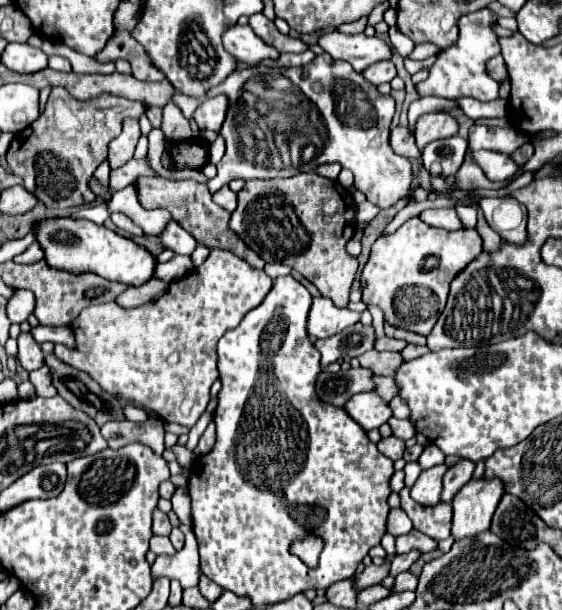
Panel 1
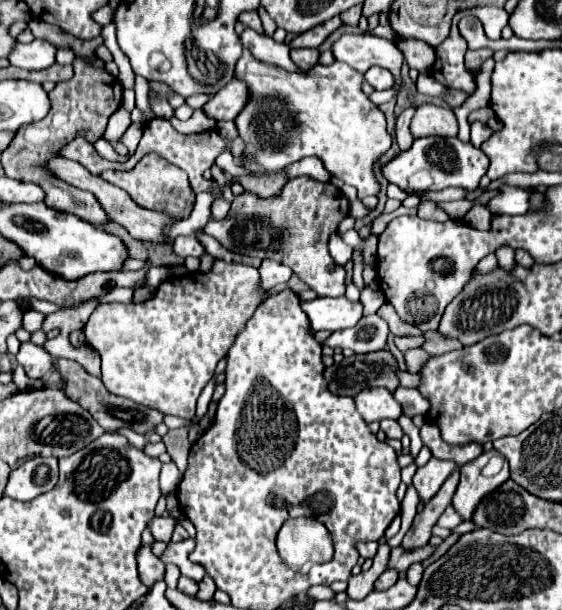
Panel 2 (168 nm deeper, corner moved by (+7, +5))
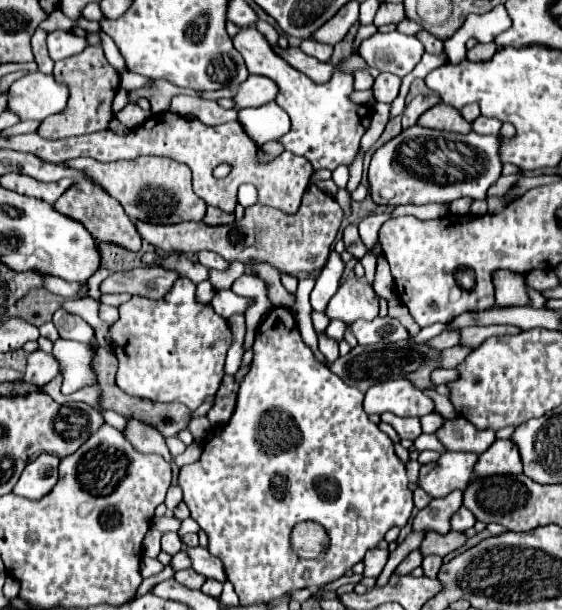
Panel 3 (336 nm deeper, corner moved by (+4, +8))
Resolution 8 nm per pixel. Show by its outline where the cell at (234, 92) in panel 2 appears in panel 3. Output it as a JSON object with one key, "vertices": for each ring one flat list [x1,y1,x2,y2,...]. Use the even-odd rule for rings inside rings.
{"vertices":[[250,75,244,83,238,85,238,93,232,97,236,103,236,109,246,109,246,107,260,107,264,103,274,101,278,93,278,87,274,81,262,75]]}

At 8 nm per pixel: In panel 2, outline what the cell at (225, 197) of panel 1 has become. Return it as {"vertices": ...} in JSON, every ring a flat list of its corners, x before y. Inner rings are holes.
{"vertices":[[219,198,211,204,211,218,213,220,223,220,227,216,227,212,229,212,229,202,227,200]]}

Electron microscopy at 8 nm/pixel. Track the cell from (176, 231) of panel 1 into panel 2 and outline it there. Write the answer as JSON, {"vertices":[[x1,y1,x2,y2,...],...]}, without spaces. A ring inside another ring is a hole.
{"vertices":[[177,236,175,242,173,242,173,248,179,256,187,258,187,256,193,256,193,258,201,258,205,254,205,248,203,244,195,238,195,236]]}

